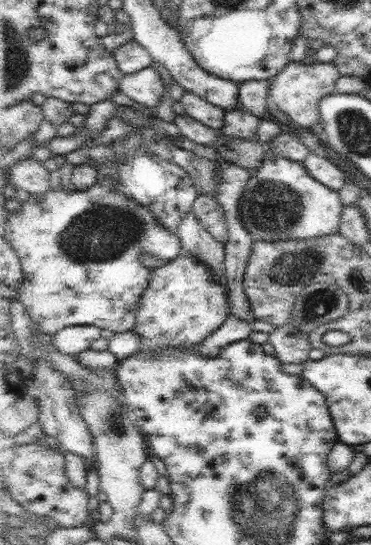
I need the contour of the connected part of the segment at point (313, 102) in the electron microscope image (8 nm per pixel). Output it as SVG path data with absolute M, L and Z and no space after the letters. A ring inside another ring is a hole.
M301 60L293 61L284 70L272 80L271 95L294 121L307 128L314 128L316 123L322 122L323 119L323 99L337 93L338 83L343 77L340 66L335 62L309 64L307 61Z

